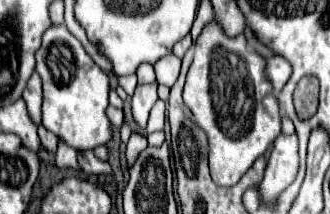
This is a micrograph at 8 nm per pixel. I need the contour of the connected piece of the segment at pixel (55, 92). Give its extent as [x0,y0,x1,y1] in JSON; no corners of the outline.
[37,26,113,150]

